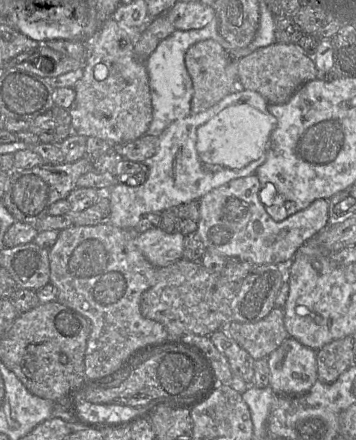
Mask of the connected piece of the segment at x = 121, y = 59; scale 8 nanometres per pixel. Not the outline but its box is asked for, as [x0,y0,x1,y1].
[69,18,152,145]

